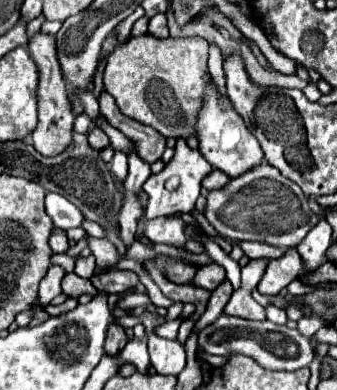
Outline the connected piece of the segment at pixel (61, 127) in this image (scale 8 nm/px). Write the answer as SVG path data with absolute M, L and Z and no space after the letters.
M38 32L28 44L28 52L38 66L38 126L31 133L32 143L42 156L56 156L62 150L66 150L72 142L74 112L70 110L70 92L68 92L68 86L62 78L60 64L56 58L54 36L52 34L44 36Z

